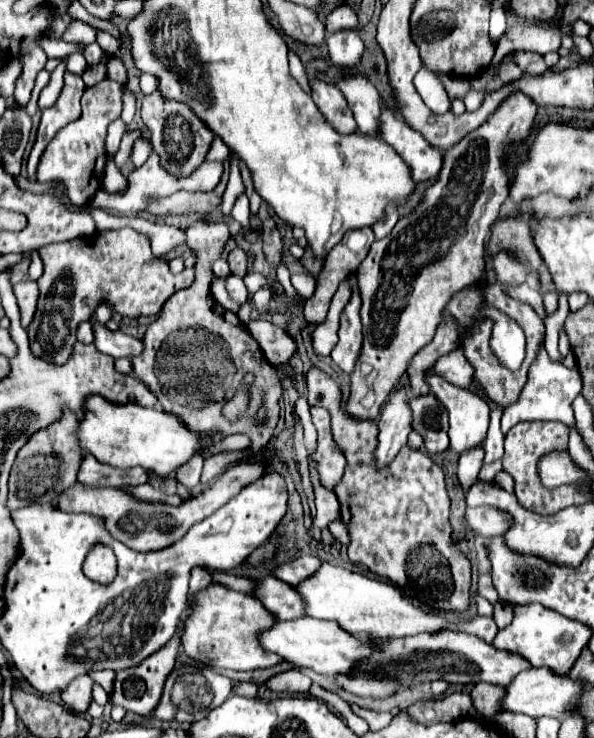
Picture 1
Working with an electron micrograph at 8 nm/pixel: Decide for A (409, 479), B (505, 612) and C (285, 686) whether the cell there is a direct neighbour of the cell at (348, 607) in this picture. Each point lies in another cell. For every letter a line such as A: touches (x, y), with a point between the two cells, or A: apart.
A: touches (398, 588)
B: touches (495, 623)
C: apart

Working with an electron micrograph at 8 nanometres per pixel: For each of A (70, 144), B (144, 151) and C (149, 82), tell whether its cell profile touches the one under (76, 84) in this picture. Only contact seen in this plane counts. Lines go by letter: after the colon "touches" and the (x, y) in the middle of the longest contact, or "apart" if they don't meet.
A: touches (59, 130)
B: apart
C: apart

